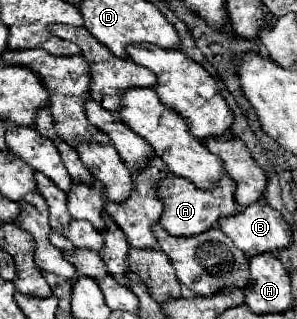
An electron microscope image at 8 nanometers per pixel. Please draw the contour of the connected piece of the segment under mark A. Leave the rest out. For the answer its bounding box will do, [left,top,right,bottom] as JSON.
[157,176,239,236]

